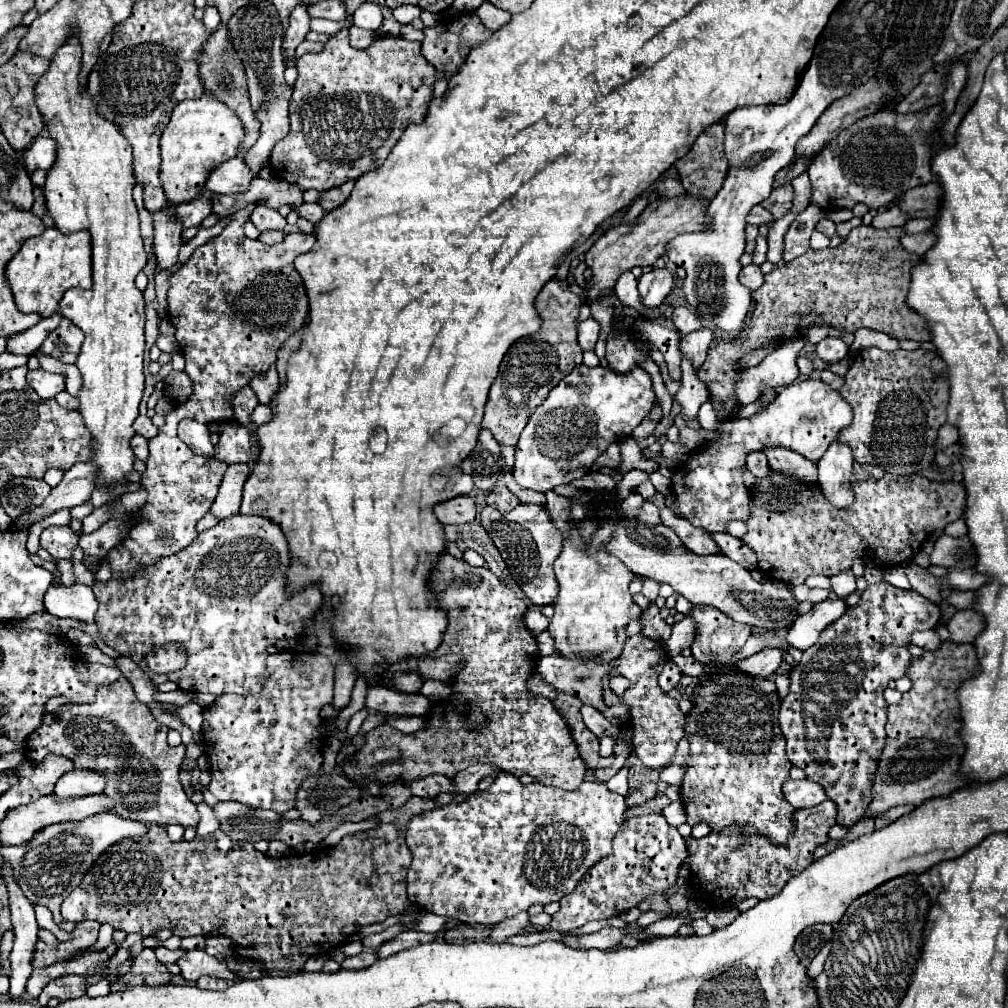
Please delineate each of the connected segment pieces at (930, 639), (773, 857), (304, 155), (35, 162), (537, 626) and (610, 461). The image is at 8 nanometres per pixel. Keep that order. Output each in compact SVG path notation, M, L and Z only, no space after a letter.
M934 630L914 632L914 634L910 634L910 640L912 640L912 644L916 644L916 646L920 646L920 648L924 648L924 650L936 650L936 648L940 646L940 642L942 642L942 640L936 636Z
M824 800L814 808L796 810L794 838L780 846L768 842L746 826L732 826L722 832L710 832L700 840L690 836L688 858L684 862L692 872L690 888L694 898L706 902L710 908L724 908L750 896L764 900L778 894L792 876L798 876L812 864L812 852L816 846L828 842L828 830L836 824L836 814L838 808L830 800Z
M348 28L332 34L324 44L324 50L310 52L298 58L298 80L290 98L290 132L270 156L270 170L276 178L300 186L302 190L314 188L318 192L358 178L368 170L382 166L392 146L398 142L402 130L412 122L422 122L432 100L434 66L430 66L422 54L418 42L404 38L376 38L368 48L356 50L348 42Z
M38 136L32 142L32 146L24 152L24 162L30 172L34 172L36 168L50 170L56 162L56 142L50 136L48 138Z
M534 608L534 610L530 610L530 614L526 614L526 620L524 622L528 624L528 628L530 628L532 634L540 634L542 630L548 628L548 622L550 620L538 608Z
M612 442L602 454L600 458L596 458L594 462L594 470L596 468L618 468L620 466L620 448L616 442Z

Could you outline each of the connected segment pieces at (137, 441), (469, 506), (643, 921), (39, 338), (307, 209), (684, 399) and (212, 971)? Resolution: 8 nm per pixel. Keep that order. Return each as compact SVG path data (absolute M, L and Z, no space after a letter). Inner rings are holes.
M136 434L136 436L132 438L130 446L132 446L132 450L134 450L136 458L138 458L138 460L142 460L142 462L146 462L146 458L148 458L148 440L144 440L142 436L138 436L138 434Z
M458 496L452 500L440 502L432 506L432 510L442 524L464 524L476 518L476 504L468 496Z
M648 911L642 913L635 924L637 926L640 926L640 928L645 928L648 927L650 924L656 922L657 920L662 919L663 917L665 916L662 912Z
M60 312L52 314L50 318L42 318L36 326L32 326L26 332L20 332L16 338L8 340L8 348L6 350L12 352L12 354L24 354L24 356L34 354L40 348L40 344L46 340L46 336L54 328L58 328L58 322L60 320L62 320L62 314Z
M302 204L302 206L298 206L298 214L302 218L306 218L308 222L318 224L322 220L322 216L324 216L324 210L318 204Z
M682 358L682 386L676 392L674 400L682 404L682 412L692 420L698 414L698 408L710 398L706 384L696 376L696 370L688 358Z
M204 950L186 952L176 964L182 970L182 978L186 978L190 982L196 982L204 974L224 978L224 980L232 980L232 982L238 980L236 972L228 970L228 966L224 962L218 962L214 956L208 956Z

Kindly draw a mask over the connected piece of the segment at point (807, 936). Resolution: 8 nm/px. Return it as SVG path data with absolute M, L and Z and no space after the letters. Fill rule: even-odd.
M814 924L814 926L808 926L796 938L796 944L794 944L794 952L800 958L800 962L804 966L808 966L812 962L812 958L828 944L830 936L832 936L832 926L830 924Z

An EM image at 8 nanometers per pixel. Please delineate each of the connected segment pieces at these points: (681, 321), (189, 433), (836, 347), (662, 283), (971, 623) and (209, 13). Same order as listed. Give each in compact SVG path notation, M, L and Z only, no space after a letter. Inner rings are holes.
M678 306L674 308L674 314L672 314L672 322L674 326L678 328L680 334L688 334L688 332L694 332L698 330L702 324L700 324L700 318L686 306Z
M182 420L178 426L178 436L182 442L188 444L188 448L194 454L206 456L206 458L214 458L214 444L210 442L210 434L208 434L208 426L200 424L196 420Z
M824 338L816 344L816 352L824 362L838 362L846 356L848 346L842 338Z
M654 268L652 272L642 274L640 282L644 286L644 290L640 290L644 304L652 308L652 306L660 306L664 298L670 294L674 286L674 276L668 268Z
M958 610L946 624L950 632L950 640L954 644L964 644L964 642L974 642L976 636L982 632L982 616L974 614L974 610Z
M206 6L202 20L205 28L211 33L218 28L221 22L218 10L212 6Z

